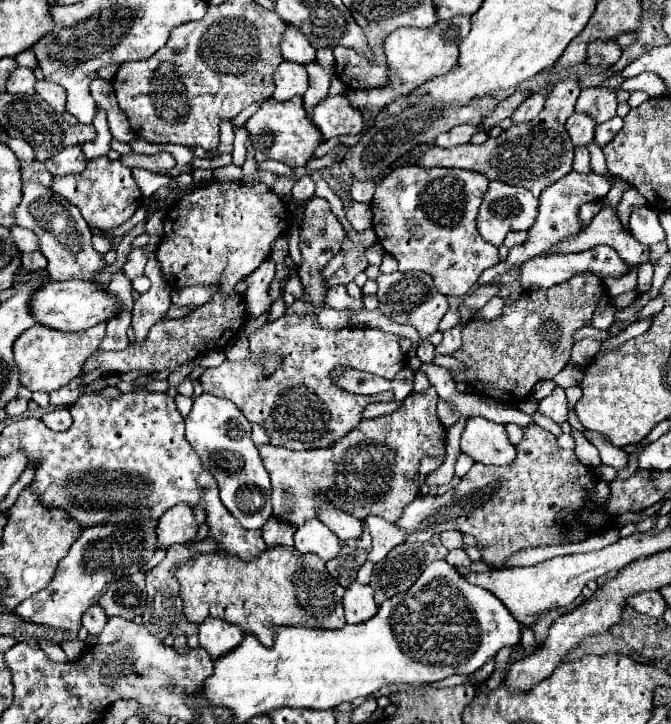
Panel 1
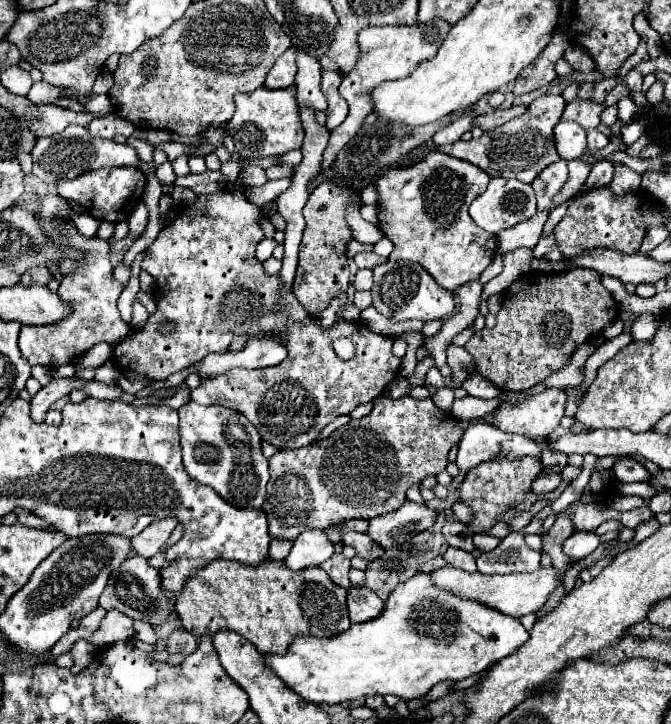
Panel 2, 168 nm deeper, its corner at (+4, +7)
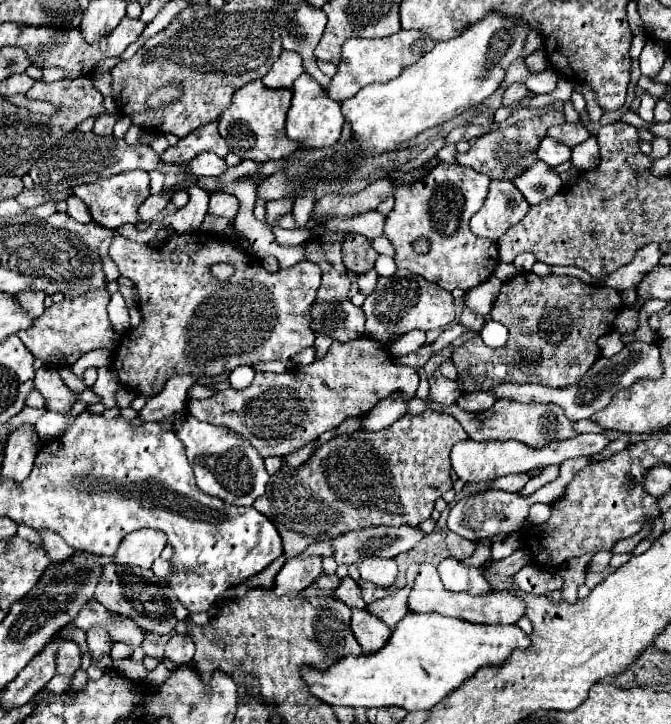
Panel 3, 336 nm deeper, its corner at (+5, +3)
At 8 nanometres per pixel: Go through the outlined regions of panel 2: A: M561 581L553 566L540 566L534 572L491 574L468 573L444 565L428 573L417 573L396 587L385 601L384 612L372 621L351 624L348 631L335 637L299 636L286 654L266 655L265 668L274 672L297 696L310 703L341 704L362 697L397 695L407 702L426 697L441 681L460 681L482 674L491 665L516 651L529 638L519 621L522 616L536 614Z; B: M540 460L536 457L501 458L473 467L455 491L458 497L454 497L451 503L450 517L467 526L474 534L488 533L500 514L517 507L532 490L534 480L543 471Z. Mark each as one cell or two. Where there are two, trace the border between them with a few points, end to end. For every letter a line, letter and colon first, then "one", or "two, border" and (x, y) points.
A: two, border (429, 573), (431, 582), (437, 588), (444, 589), (458, 597), (475, 600), (518, 620)
B: two, border (453, 501), (463, 502), (473, 511), (473, 518), (466, 525)

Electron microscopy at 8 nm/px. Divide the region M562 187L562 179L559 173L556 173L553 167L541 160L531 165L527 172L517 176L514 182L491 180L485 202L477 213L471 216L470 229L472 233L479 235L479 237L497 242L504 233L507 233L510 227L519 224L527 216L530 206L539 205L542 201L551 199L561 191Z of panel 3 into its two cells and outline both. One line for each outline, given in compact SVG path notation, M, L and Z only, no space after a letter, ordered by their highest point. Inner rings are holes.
M541 160L531 165L527 172L517 176L514 179L514 184L523 193L529 206L539 205L542 201L551 199L563 187L559 173L556 173L553 167Z
M491 180L485 202L471 216L470 229L479 237L497 242L527 216L529 209L527 199L514 182Z

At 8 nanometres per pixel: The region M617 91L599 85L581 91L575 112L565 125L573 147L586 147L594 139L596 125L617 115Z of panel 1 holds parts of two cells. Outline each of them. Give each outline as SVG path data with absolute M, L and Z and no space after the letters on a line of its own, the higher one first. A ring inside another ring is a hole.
M592 86L581 91L575 111L592 116L597 124L607 122L617 115L617 89Z
M575 111L566 120L566 129L572 138L573 147L586 147L595 136L597 122L592 116Z

